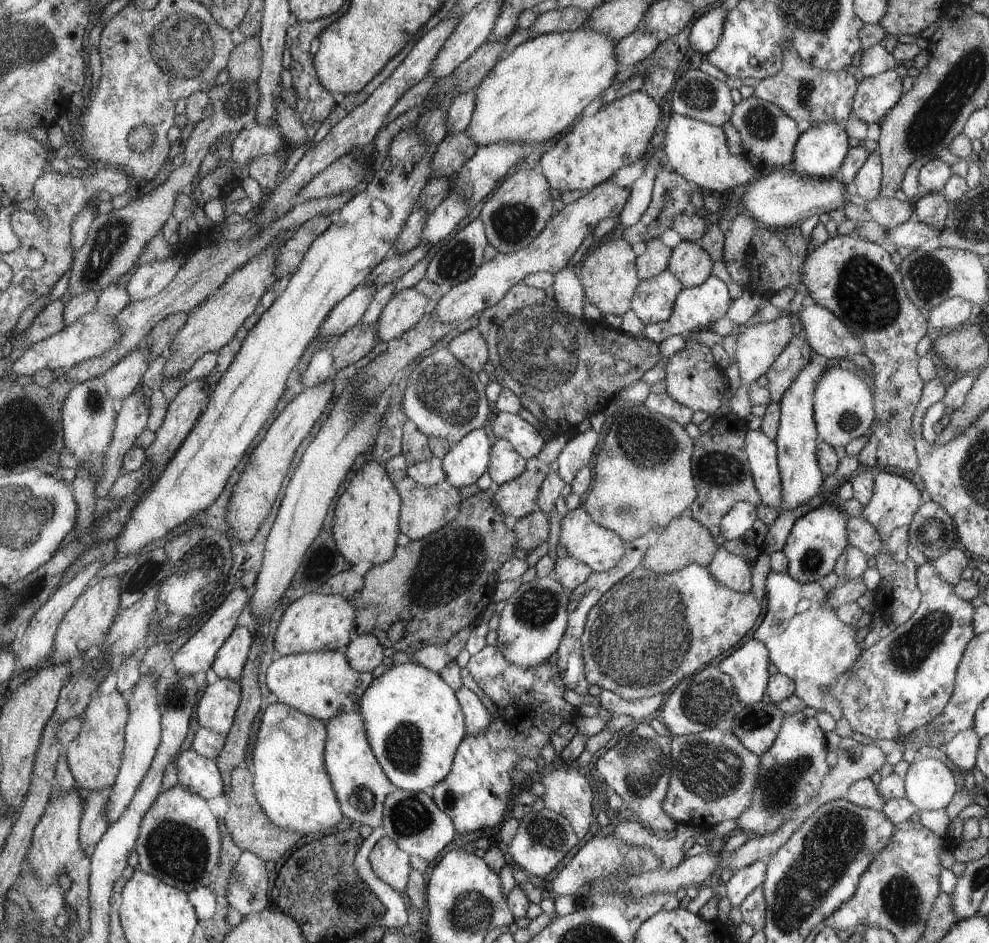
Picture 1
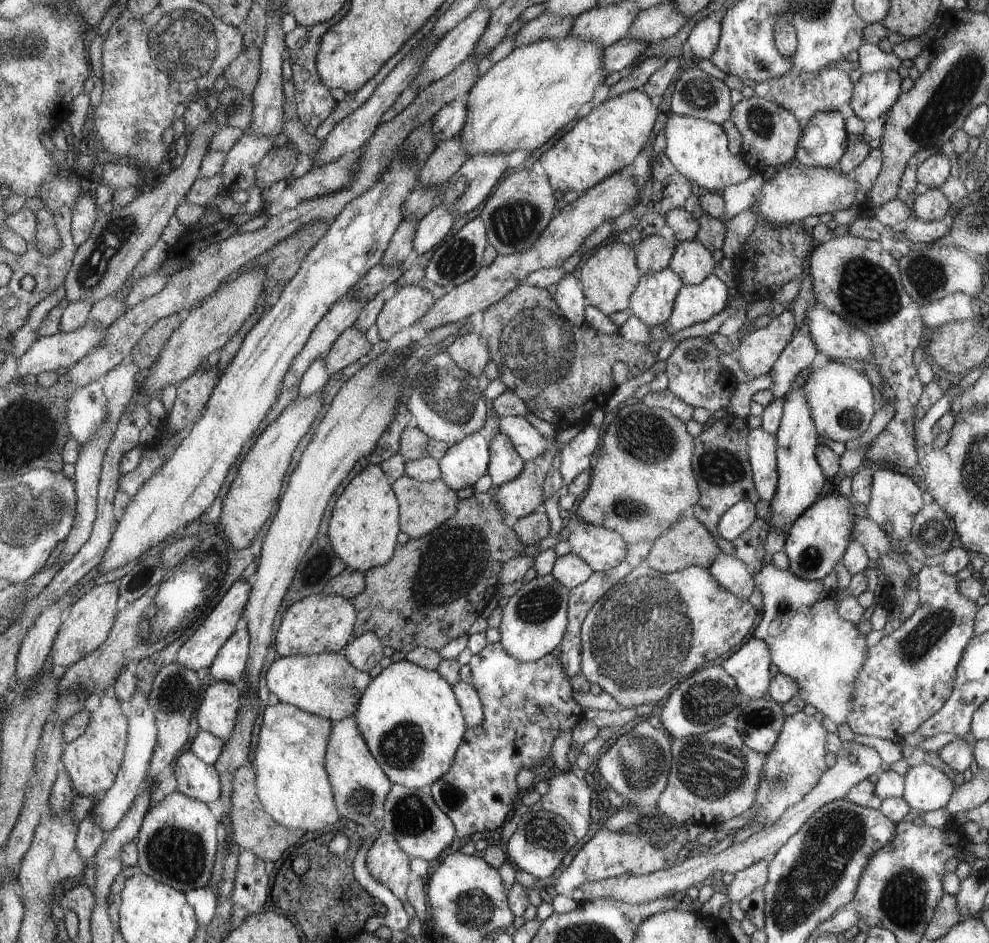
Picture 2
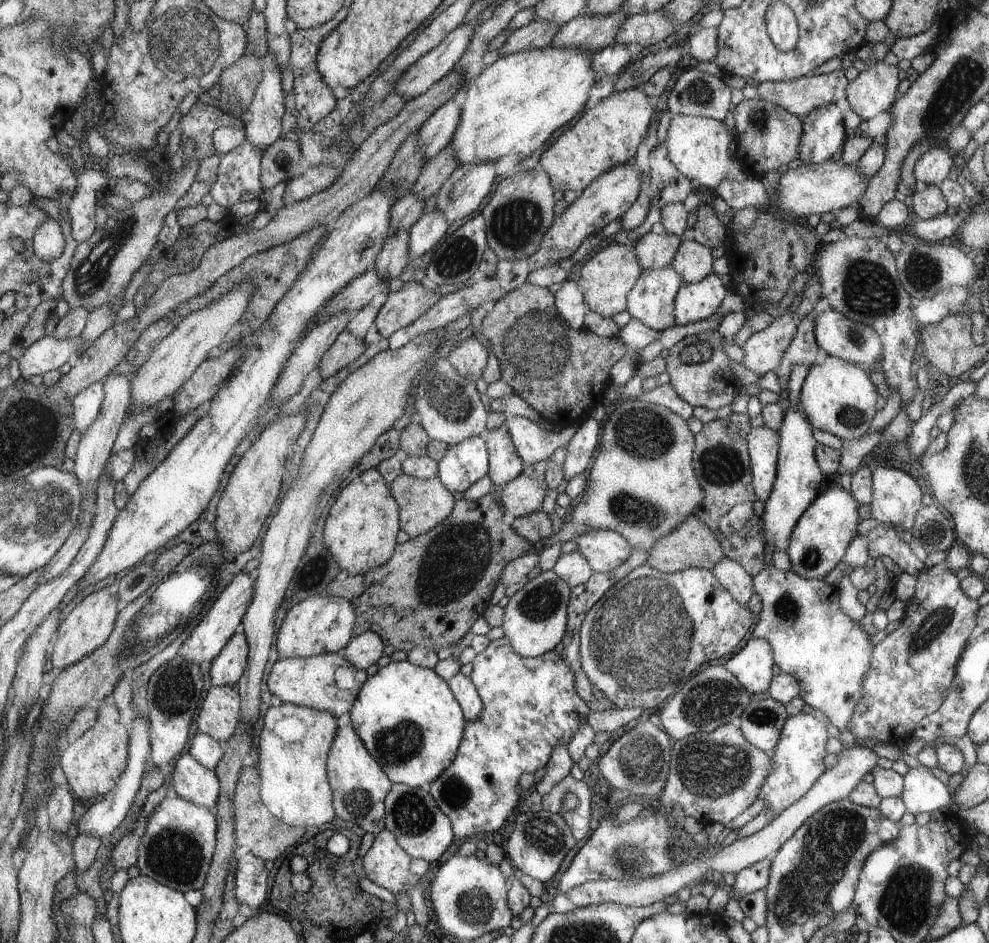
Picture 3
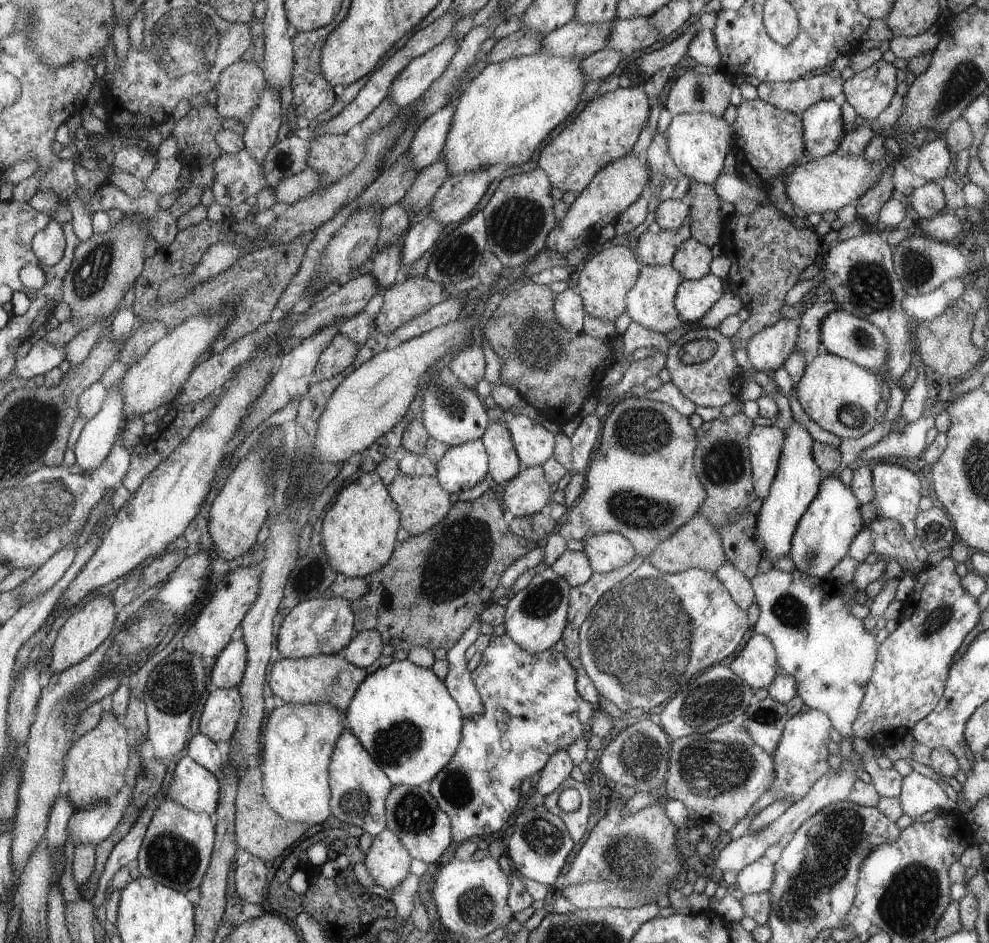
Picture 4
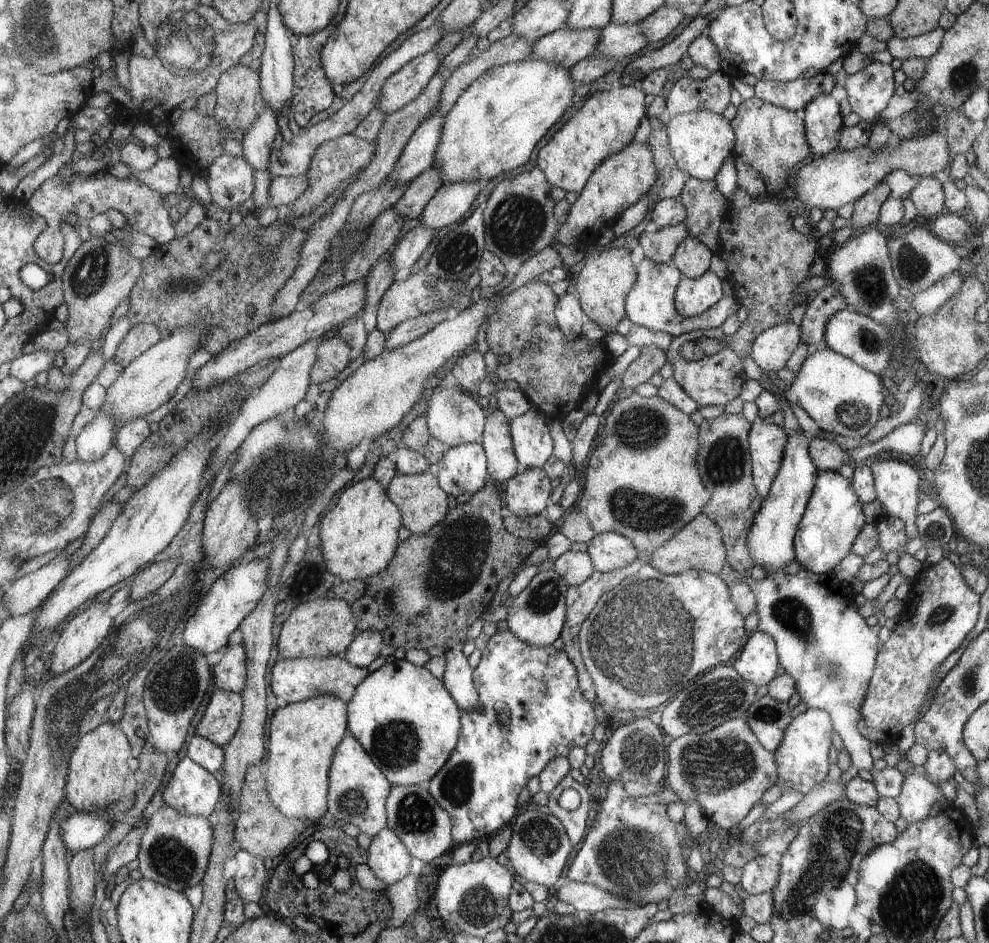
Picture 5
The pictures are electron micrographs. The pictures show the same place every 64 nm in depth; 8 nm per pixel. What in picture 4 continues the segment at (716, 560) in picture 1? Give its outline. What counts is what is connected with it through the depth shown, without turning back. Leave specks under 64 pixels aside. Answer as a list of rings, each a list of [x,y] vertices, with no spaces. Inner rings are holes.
[[[724,563],[716,571],[716,576],[742,610],[748,610],[755,603],[755,592],[750,579],[746,578],[732,563]]]

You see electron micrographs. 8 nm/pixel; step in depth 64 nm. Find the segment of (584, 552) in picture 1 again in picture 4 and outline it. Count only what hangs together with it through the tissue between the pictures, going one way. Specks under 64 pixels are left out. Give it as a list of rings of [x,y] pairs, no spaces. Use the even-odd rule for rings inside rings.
[[[598,533],[582,542],[594,573],[609,573],[626,566],[638,554],[631,541],[620,533]]]

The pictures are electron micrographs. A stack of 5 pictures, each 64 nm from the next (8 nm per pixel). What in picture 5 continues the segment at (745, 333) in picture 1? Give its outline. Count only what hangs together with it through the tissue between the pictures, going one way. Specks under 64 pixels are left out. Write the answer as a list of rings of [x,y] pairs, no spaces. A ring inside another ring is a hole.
[[[793,321],[780,323],[758,336],[750,356],[765,374],[777,373],[786,366],[788,358],[798,348],[802,334],[801,326]]]

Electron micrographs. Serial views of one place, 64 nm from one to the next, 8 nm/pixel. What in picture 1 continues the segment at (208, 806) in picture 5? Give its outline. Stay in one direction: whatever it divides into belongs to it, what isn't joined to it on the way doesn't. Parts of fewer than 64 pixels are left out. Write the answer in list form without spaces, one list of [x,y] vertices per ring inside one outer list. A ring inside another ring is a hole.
[[[189,749],[181,752],[172,766],[177,770],[178,784],[188,792],[204,800],[224,794],[223,775],[216,761]]]

